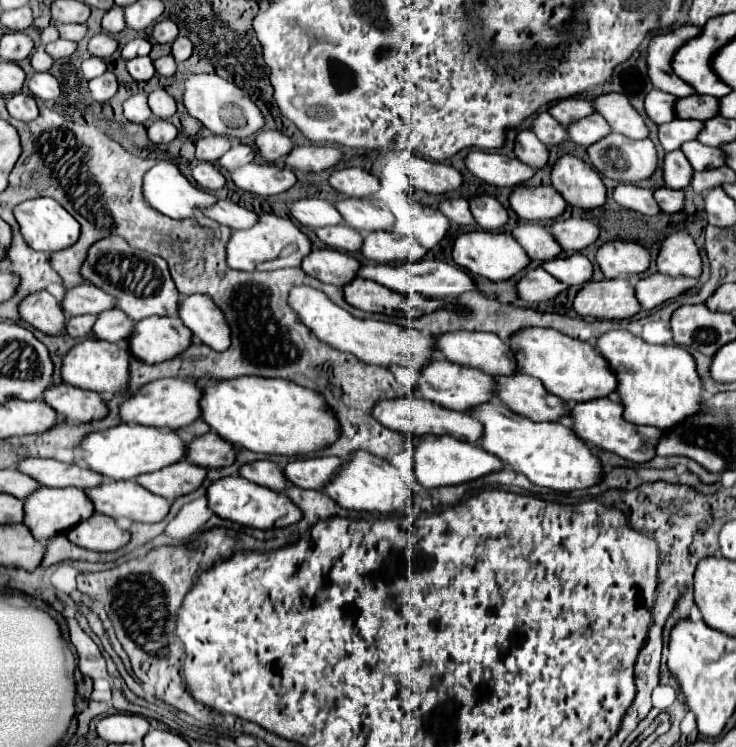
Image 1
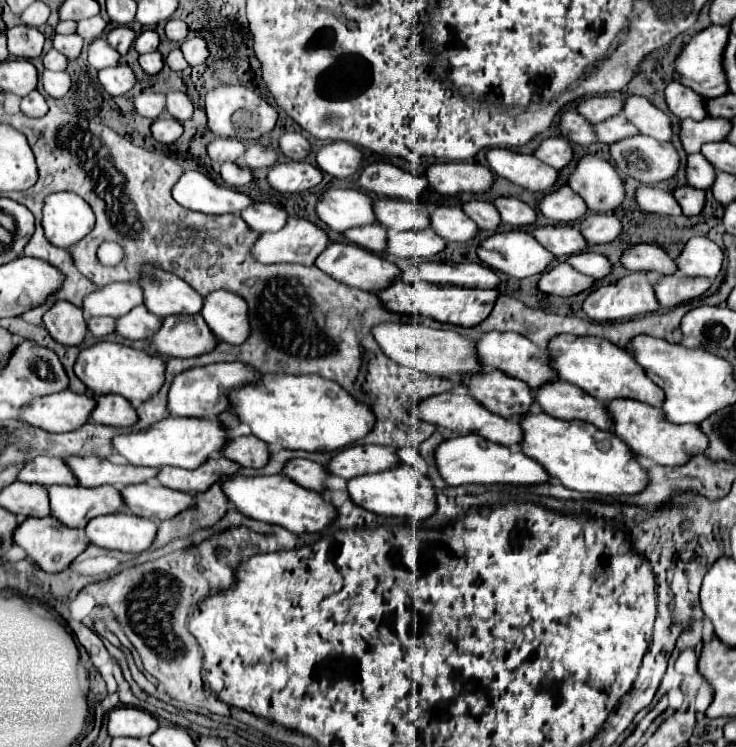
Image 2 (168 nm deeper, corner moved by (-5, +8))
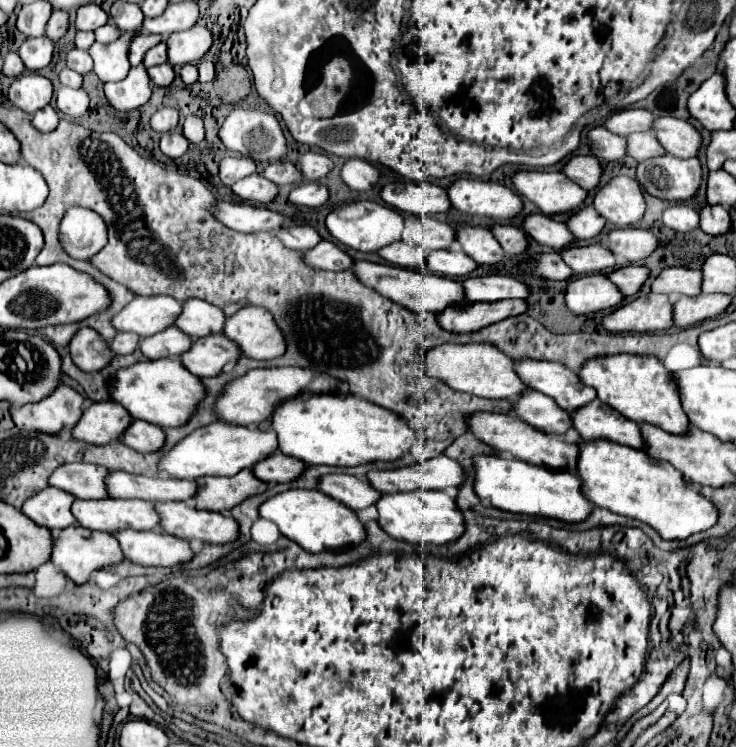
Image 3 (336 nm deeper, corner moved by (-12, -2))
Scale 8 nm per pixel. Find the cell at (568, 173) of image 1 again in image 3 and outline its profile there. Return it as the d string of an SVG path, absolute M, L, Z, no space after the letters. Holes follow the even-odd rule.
M616 176L598 190L594 208L616 228L626 228L642 220L646 202L640 184L634 178Z

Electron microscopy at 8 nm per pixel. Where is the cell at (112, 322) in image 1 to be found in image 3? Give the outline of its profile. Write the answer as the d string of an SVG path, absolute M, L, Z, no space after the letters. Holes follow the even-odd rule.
M172 326L166 328L164 332L158 332L154 336L142 338L140 350L146 358L156 360L156 358L174 358L182 356L192 348L192 340L188 334L184 334L180 328Z

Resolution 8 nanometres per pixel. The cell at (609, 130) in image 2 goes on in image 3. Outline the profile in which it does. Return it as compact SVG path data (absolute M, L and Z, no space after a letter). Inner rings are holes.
M636 132L634 136L628 136L628 156L636 158L638 162L664 156L666 150L654 136L654 132Z

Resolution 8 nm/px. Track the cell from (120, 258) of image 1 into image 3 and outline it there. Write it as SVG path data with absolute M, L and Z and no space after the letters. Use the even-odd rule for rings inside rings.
M204 300L184 302L184 310L176 320L176 326L192 338L202 338L210 334L220 334L224 330L226 316L218 306Z

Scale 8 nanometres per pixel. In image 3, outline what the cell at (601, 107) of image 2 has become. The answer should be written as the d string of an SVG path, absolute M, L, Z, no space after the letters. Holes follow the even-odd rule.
M630 108L630 110L618 110L610 114L604 122L604 126L610 132L616 132L618 136L630 136L634 132L650 132L654 126L656 116L642 108Z

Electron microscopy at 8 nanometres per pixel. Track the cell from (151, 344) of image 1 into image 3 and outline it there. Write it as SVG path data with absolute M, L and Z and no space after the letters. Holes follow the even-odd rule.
M212 334L198 338L186 354L180 356L184 366L198 378L218 376L228 362L236 362L242 350L224 334Z

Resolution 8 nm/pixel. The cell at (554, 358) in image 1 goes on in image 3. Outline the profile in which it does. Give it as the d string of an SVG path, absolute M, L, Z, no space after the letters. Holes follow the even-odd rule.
M616 354L606 358L588 360L584 370L578 372L584 384L598 392L598 398L616 408L624 418L636 424L652 424L670 434L686 434L690 420L680 404L678 384L672 384L672 372L654 356Z

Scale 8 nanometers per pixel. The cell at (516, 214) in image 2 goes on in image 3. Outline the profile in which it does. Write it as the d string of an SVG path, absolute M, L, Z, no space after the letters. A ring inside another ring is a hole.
M530 214L530 216L526 216L526 220L522 224L522 230L530 238L534 238L538 244L554 248L554 250L564 250L572 242L576 242L576 238L568 230L566 222L552 220L550 216L544 216L544 214Z

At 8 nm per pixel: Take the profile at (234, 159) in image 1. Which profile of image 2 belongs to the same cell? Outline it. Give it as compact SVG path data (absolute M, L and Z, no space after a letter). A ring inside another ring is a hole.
M249 142L247 150L243 154L243 164L251 170L253 168L269 168L275 164L275 160L277 160L277 150L257 144L257 142Z

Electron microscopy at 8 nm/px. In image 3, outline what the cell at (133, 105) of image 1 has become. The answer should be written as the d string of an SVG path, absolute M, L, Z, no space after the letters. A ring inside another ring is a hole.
M162 108L152 116L152 128L160 134L172 132L178 128L178 110L176 108Z

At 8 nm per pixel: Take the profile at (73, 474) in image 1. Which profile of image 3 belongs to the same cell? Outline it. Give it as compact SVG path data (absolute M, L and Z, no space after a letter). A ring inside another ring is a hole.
M110 472L108 494L114 498L144 498L152 502L170 502L170 500L192 500L196 496L196 480L176 480L160 476L136 476L124 472Z

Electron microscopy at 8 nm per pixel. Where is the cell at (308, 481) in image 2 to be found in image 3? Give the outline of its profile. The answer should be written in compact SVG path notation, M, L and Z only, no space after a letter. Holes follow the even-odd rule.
M328 474L320 482L320 490L334 500L346 504L352 510L364 510L380 500L380 492L368 484L368 480L360 480L348 474Z

